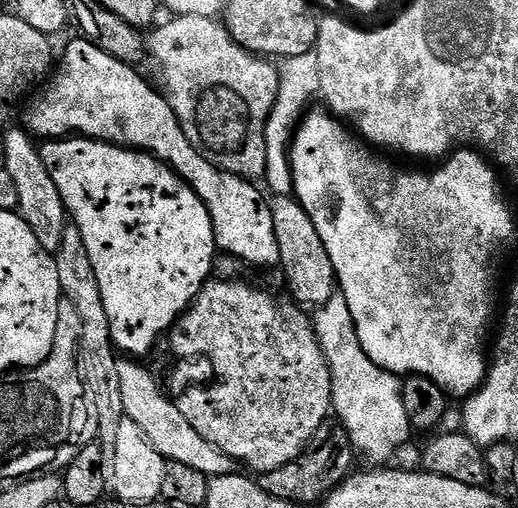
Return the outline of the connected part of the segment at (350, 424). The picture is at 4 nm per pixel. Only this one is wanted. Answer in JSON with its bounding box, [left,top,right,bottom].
[314,294,410,465]

